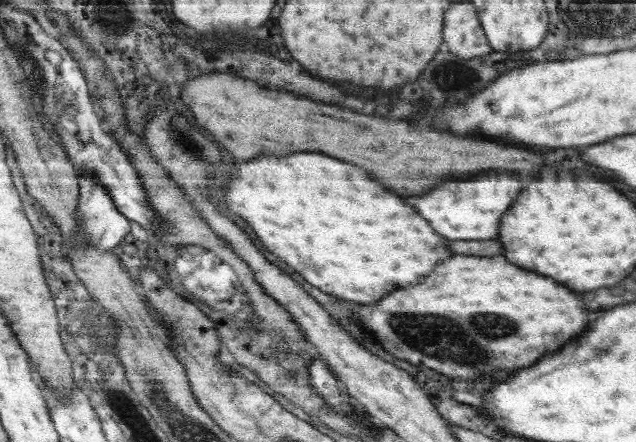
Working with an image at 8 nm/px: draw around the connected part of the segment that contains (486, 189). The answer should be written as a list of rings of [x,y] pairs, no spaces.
[[[485,175],[473,181],[449,181],[427,195],[409,197],[409,205],[447,239],[493,239],[499,235],[499,221],[521,191],[521,181],[511,175]]]

